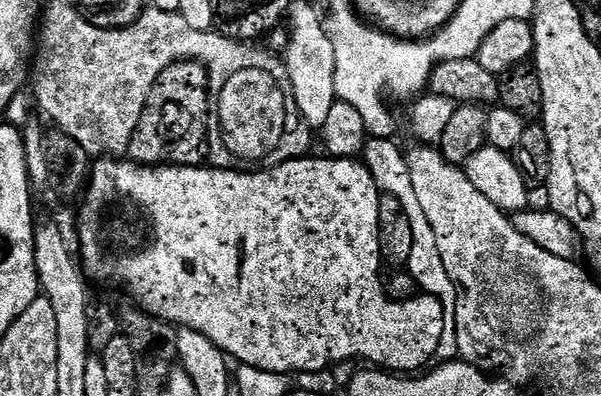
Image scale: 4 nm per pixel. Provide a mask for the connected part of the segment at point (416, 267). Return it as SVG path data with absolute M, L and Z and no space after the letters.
M370 137L365 144L363 161L375 180L377 189L382 194L395 196L399 204L407 212L407 220L411 220L411 256L407 263L407 271L421 285L422 291L434 296L442 296L454 292L451 276L447 276L447 268L443 268L443 256L439 256L439 244L435 244L435 232L431 224L427 224L427 216L423 216L423 208L419 208L419 196L415 196L415 184L411 184L411 172L406 151L396 146L393 138Z

